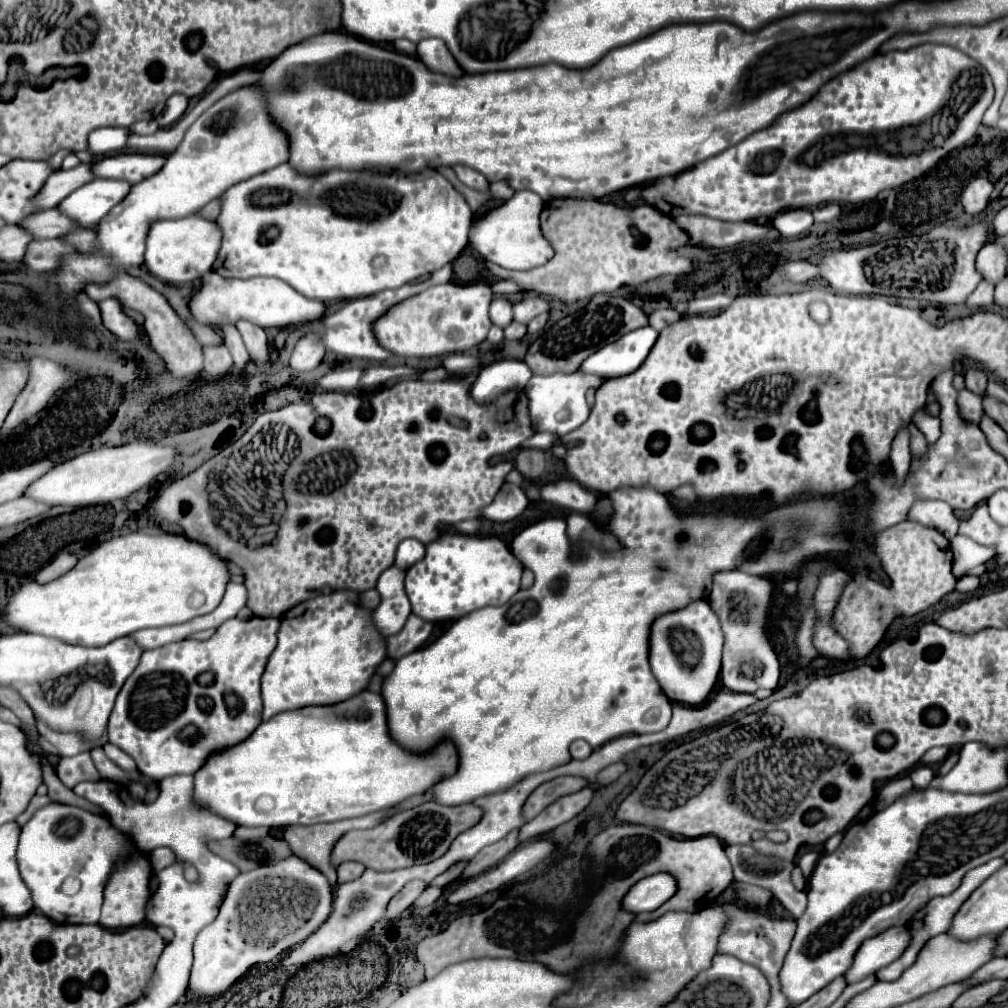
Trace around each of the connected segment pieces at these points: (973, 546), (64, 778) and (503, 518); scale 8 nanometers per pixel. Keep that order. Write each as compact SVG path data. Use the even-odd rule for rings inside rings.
M961 534L951 538L951 548L953 548L953 556L955 556L953 574L957 578L965 576L971 568L985 564L987 560L991 560L995 556L992 548L979 545Z
M83 752L73 758L61 758L57 764L57 776L69 788L84 780L100 780L89 752Z
M505 482L503 488L499 490L499 494L495 496L495 500L489 506L485 506L481 510L481 514L483 514L483 518L493 520L493 522L509 522L525 510L527 502L529 502L527 494L521 486Z

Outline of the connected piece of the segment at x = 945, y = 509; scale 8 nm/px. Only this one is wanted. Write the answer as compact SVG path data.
M917 498L915 504L909 510L909 520L917 520L923 526L937 528L939 532L945 534L945 538L951 538L957 534L959 520L955 518L951 506L939 500L927 500L927 498Z

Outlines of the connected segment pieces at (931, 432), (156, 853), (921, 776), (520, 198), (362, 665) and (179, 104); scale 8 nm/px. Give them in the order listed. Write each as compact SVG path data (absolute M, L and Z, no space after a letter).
M919 410L915 416L913 416L913 422L917 424L917 428L925 434L927 442L933 446L939 436L941 436L941 430L939 430L939 418L933 418L933 416L927 416L925 410Z
M155 848L151 852L151 864L153 864L153 872L161 870L161 868L167 868L171 864L177 862L177 856L171 848Z
M915 766L909 776L917 788L925 788L931 782L931 778L935 776L935 770L931 766Z
M529 190L515 192L513 198L497 208L491 208L483 216L471 222L469 246L477 250L483 258L509 268L509 270L529 270L545 264L553 256L551 244L543 238L539 228L539 212L543 210L543 200Z
M333 592L329 596L321 594L319 598L301 602L293 610L287 610L281 618L279 642L271 652L263 678L261 678L261 694L263 694L263 720L283 712L295 710L311 704L333 704L343 698L351 698L365 690L375 666L385 658L385 642L381 634L371 624L371 610L357 606L357 592Z
M173 94L173 96L167 100L165 110L157 116L157 124L159 124L161 128L171 126L173 122L177 122L177 120L183 116L185 108L187 108L187 98L185 98L183 94Z

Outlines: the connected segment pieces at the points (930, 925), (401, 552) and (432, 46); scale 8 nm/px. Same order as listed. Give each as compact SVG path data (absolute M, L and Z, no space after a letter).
M995 858L995 860L987 862L987 864L981 864L979 868L973 868L973 870L969 870L969 872L965 874L961 886L959 886L955 892L951 892L949 896L939 896L939 898L933 898L931 902L927 902L927 906L923 908L923 920L921 920L921 924L915 924L915 928L913 928L913 924L909 924L909 930L911 930L911 942L909 942L907 950L899 956L899 960L895 960L895 962L891 962L889 966L881 968L881 970L877 972L877 978L879 978L879 980L897 980L897 978L901 976L901 972L903 972L905 968L909 968L909 966L915 962L919 950L923 948L923 944L925 944L929 938L947 932L947 928L949 928L949 920L955 916L955 912L959 910L959 906L969 898L969 894L971 894L971 892L973 892L985 878L989 878L993 872L997 872L997 870L999 870L1001 866L1005 866L1005 864L1007 864L1005 858Z
M403 540L397 548L397 558L395 558L395 566L401 568L401 570L407 570L411 568L415 562L423 560L423 554L425 554L425 546L419 542L419 540Z
M437 38L421 40L417 44L417 56L427 68L431 68L435 72L449 74L449 76L461 76L463 74L463 70L459 68L459 64L451 56L451 52L443 44L443 40L437 40Z

